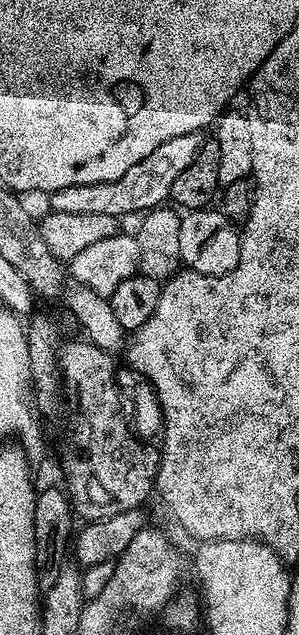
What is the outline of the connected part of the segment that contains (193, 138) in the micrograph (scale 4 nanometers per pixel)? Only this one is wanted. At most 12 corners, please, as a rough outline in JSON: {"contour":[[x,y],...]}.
{"contour":[[204,137],[161,142],[121,178],[50,193],[50,211],[146,214],[170,197]]}

